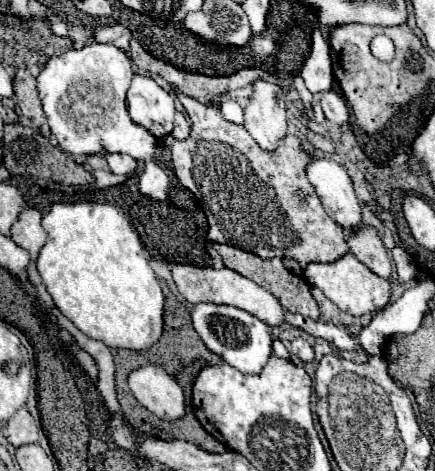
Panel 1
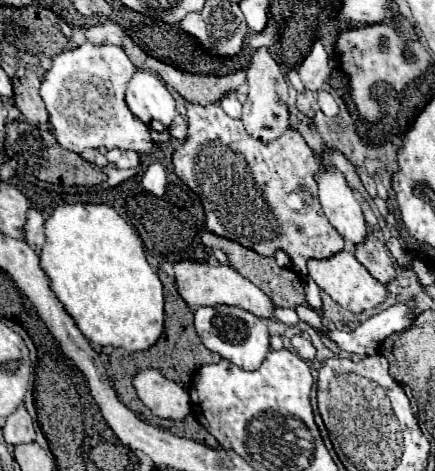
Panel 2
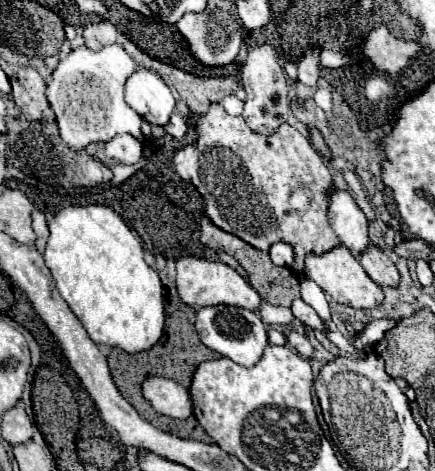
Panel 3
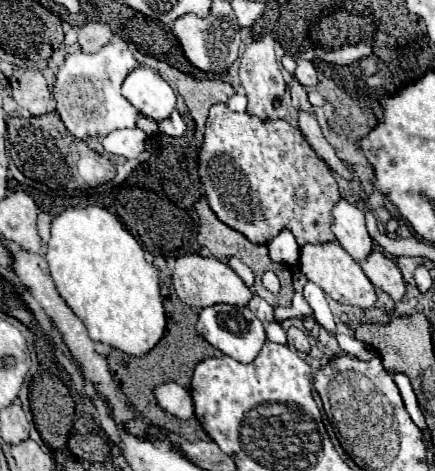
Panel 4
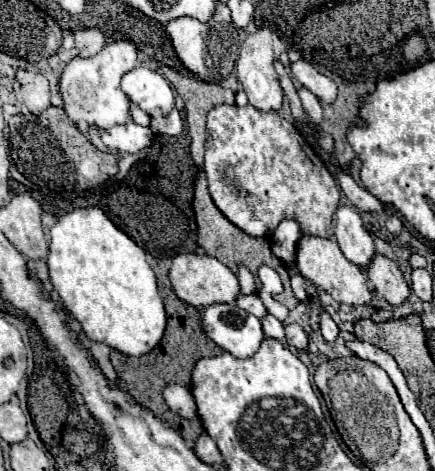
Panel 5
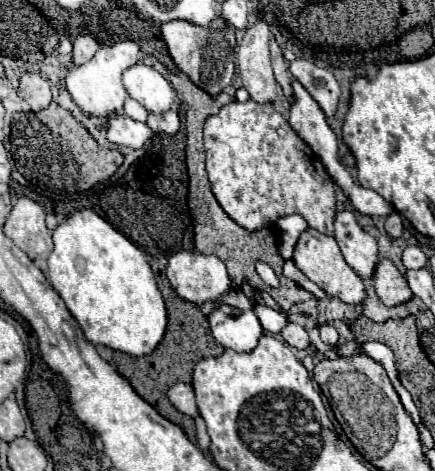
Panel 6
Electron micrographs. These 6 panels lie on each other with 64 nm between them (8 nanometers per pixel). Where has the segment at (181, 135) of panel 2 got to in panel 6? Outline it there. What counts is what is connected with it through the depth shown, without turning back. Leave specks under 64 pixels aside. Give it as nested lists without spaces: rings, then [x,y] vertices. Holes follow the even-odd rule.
[[[170,110],[166,114],[150,114],[148,126],[152,132],[164,132],[164,134],[176,134],[180,130],[180,118],[176,110]]]

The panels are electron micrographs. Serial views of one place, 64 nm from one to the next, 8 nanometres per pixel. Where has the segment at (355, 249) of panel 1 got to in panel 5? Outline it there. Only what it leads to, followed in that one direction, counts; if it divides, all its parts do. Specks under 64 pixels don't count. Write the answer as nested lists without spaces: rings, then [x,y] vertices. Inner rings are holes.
[[[376,254],[366,266],[366,274],[374,284],[374,290],[382,294],[392,306],[400,306],[410,296],[410,288],[400,268],[390,258]]]

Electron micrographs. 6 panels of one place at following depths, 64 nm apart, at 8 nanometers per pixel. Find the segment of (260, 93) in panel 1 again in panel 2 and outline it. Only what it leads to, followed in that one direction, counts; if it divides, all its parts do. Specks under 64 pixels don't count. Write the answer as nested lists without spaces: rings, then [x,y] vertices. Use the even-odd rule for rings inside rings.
[[[266,48],[256,50],[248,68],[248,100],[242,110],[242,122],[246,132],[264,144],[280,138],[288,128],[286,100],[288,100],[288,86],[280,66],[274,62],[274,58]]]

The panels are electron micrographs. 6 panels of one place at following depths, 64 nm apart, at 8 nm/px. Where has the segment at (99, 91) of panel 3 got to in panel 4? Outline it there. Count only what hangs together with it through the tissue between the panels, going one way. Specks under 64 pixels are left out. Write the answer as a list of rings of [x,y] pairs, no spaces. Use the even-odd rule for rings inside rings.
[[[114,40],[96,54],[84,56],[84,52],[78,50],[66,56],[64,64],[56,72],[52,96],[56,100],[56,112],[72,138],[86,140],[88,136],[106,136],[120,128],[136,128],[138,110],[132,108],[120,92],[124,78],[136,66],[138,62],[124,40]]]

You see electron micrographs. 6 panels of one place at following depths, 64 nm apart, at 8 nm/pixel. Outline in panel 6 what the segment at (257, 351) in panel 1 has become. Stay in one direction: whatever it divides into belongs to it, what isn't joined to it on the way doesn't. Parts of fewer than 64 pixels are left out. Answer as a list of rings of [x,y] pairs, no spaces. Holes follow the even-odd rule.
[[[228,304],[214,308],[208,314],[208,324],[212,338],[234,352],[252,352],[264,332],[258,316],[252,310],[238,312]]]

